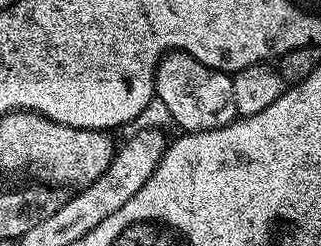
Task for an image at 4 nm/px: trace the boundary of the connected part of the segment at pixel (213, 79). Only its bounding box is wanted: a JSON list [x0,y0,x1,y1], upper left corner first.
[154,51,236,133]

